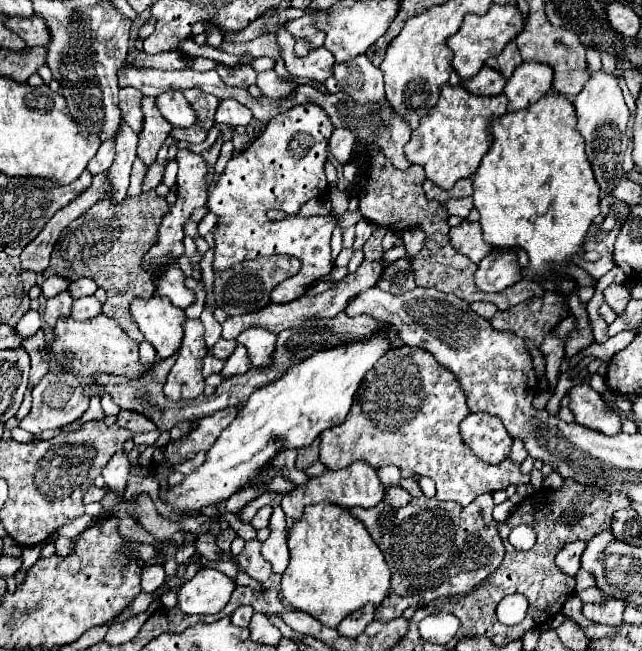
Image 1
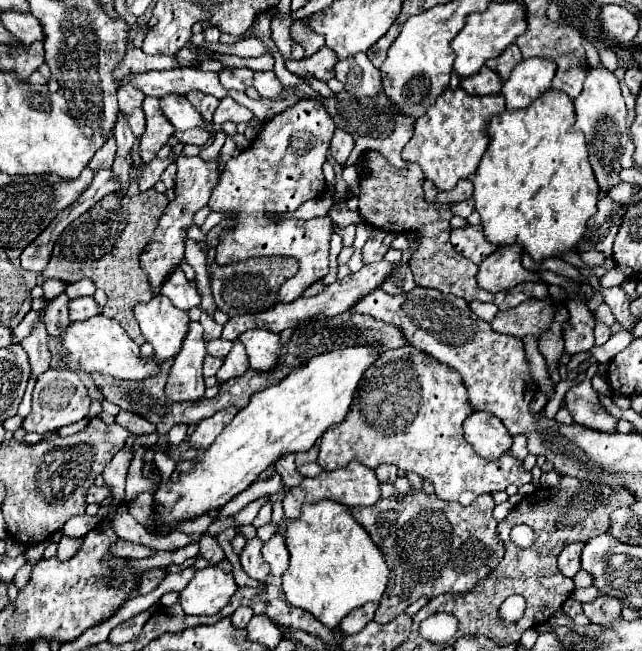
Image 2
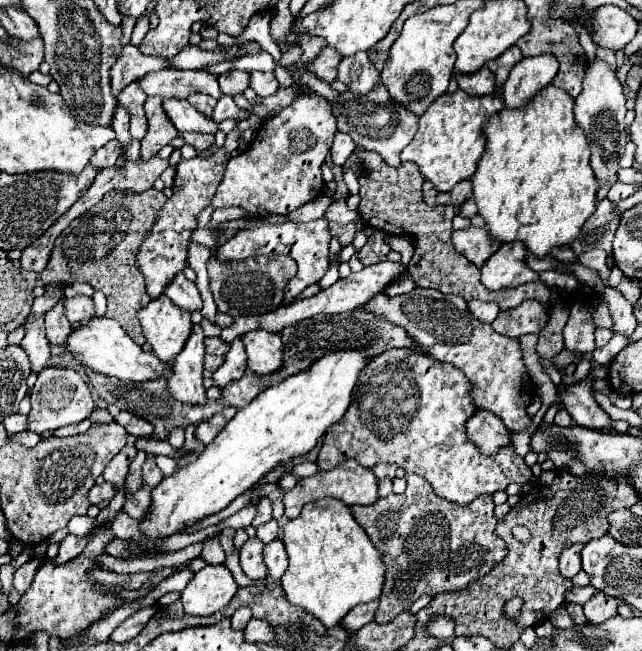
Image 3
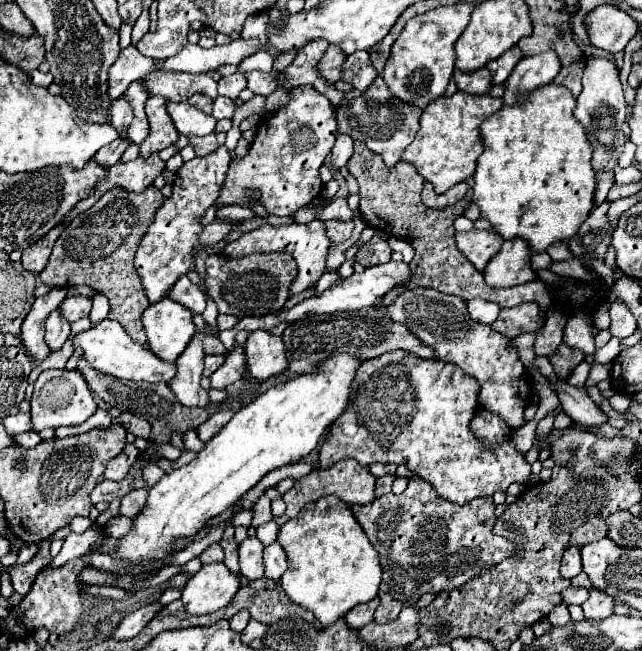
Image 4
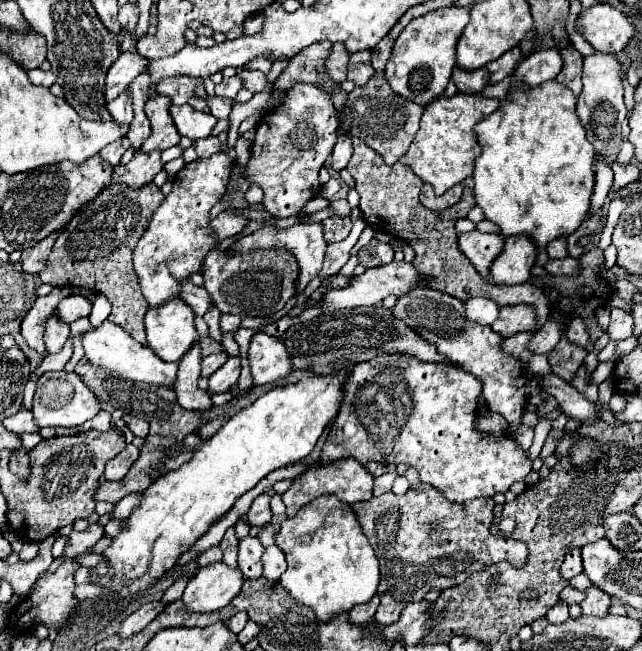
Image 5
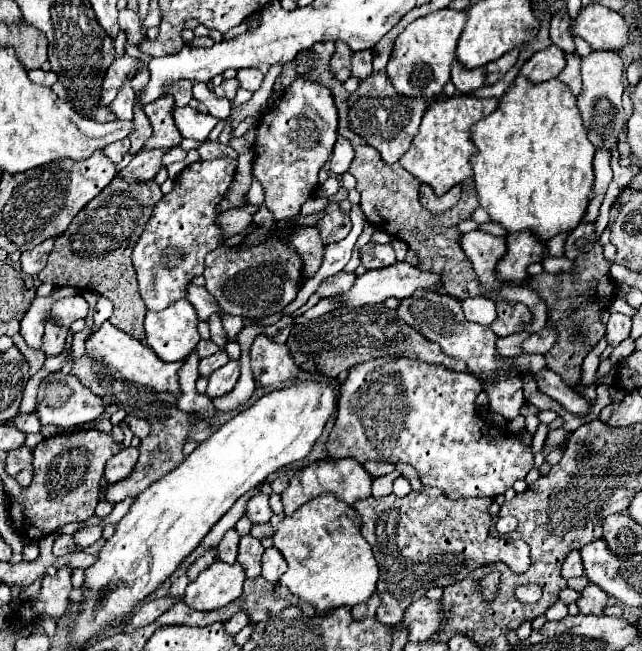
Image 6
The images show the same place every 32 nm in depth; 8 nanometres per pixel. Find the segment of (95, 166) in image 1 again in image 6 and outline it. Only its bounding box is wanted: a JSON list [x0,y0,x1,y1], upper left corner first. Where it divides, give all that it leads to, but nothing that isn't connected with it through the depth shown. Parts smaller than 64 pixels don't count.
[102,138,130,164]

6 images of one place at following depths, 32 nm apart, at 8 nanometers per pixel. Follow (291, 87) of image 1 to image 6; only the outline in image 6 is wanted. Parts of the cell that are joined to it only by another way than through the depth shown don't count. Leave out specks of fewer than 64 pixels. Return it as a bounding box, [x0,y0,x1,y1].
[236,68,264,92]

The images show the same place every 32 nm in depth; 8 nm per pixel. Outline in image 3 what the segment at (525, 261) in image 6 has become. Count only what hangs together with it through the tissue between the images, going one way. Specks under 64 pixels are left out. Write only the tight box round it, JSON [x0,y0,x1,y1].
[480,242,538,290]

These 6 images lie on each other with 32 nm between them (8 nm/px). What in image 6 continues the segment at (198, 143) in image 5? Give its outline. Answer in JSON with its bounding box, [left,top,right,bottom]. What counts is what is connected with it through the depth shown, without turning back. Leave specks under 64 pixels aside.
[198,140,236,160]

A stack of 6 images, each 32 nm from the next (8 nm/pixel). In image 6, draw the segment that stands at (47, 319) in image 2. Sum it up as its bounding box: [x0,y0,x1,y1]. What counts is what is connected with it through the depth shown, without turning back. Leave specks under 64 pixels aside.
[44,320,70,356]

